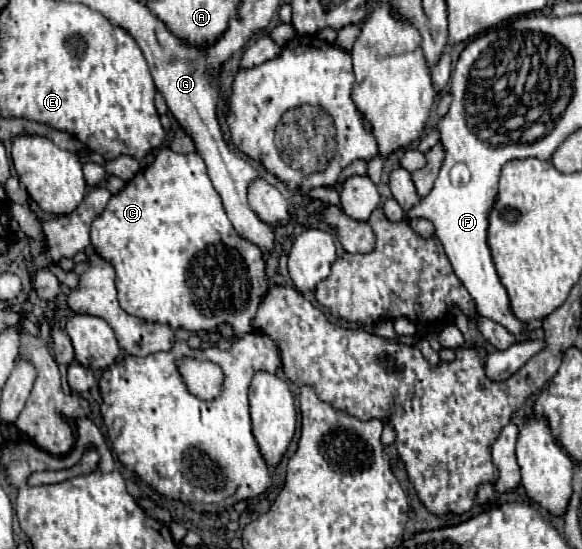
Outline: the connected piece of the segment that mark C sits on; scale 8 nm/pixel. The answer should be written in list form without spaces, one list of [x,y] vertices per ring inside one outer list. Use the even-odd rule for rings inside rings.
[[[162,147],[156,153],[154,161],[146,169],[138,171],[134,175],[134,179],[130,179],[120,193],[112,195],[110,203],[106,205],[106,211],[98,219],[94,219],[94,223],[90,227],[90,239],[92,239],[96,255],[100,255],[104,261],[108,261],[114,267],[114,271],[116,271],[116,289],[118,289],[118,303],[120,303],[120,307],[128,315],[142,317],[142,319],[152,321],[152,323],[164,323],[164,325],[170,325],[172,329],[186,329],[186,331],[218,333],[218,327],[222,323],[230,325],[234,329],[236,337],[242,337],[242,335],[248,335],[248,333],[254,331],[252,321],[254,321],[256,309],[258,309],[262,297],[266,295],[266,291],[269,289],[269,280],[265,271],[266,262],[259,247],[240,237],[234,231],[234,227],[232,227],[232,223],[230,223],[230,219],[228,219],[228,215],[226,215],[226,211],[222,207],[222,199],[220,199],[218,191],[214,191],[214,185],[212,185],[208,173],[206,173],[204,159],[196,152],[180,154],[174,153],[168,147]],[[236,251],[242,257],[242,263],[236,263]]]

